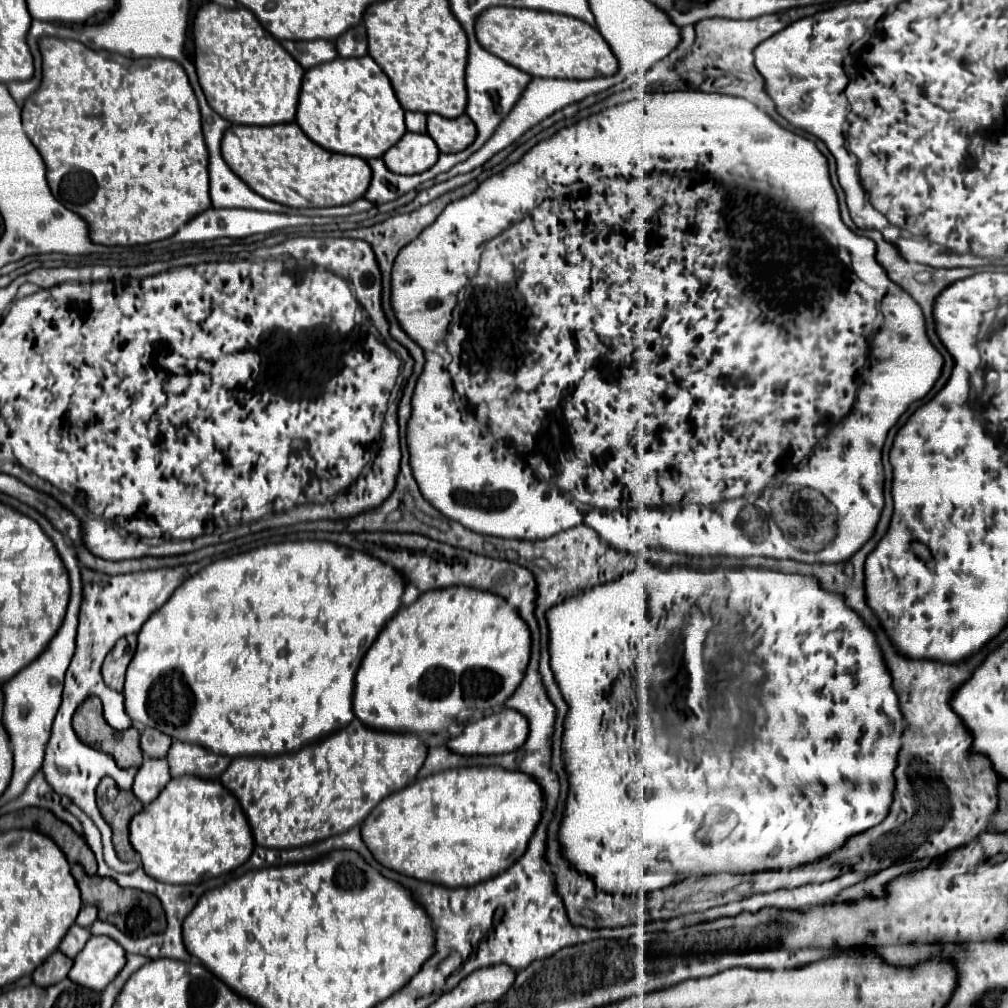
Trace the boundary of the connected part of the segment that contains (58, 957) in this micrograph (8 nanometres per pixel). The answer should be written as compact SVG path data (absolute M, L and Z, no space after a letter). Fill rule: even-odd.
M55 951L35 973L33 973L33 983L39 987L49 987L53 983L59 983L67 977L69 969L73 967L73 959L63 955L61 951Z

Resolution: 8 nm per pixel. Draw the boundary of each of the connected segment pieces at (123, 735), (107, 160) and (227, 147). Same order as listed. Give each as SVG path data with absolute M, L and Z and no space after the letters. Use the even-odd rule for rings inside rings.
M87 697L73 715L73 729L79 739L93 749L111 755L119 767L139 767L143 761L143 751L139 747L139 729L131 725L129 729L111 729L101 711L99 697Z
M45 37L39 41L39 49L43 55L43 83L39 91L35 91L23 105L23 127L31 143L41 153L45 165L47 165L47 181L53 191L53 195L71 211L79 213L89 223L89 235L93 243L99 245L147 245L161 239L167 239L175 235L185 223L189 223L193 217L197 217L201 211L211 207L211 195L209 195L209 151L203 139L201 129L201 113L199 103L195 99L195 93L189 85L185 69L173 61L173 59L129 59L117 53L109 51L95 51L85 47L79 41L71 39L55 39Z
M281 123L281 125L269 125L269 127L257 127L257 125L231 125L221 141L221 153L227 165L259 195L265 199L277 201L287 207L301 209L303 205L315 205L315 207L333 207L333 205L349 205L363 197L363 191L367 191L367 183L371 183L371 169L367 167L365 159L333 153L317 143L313 143L297 123Z

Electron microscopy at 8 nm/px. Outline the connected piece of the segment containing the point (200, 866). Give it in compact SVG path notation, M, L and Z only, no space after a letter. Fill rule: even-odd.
M185 775L179 779L171 779L167 787L159 793L155 801L145 805L133 819L131 819L131 845L141 855L141 863L147 875L159 879L163 883L201 883L211 877L219 877L231 869L243 865L255 847L251 827L239 801L231 791L227 791L219 781L199 779L193 775Z

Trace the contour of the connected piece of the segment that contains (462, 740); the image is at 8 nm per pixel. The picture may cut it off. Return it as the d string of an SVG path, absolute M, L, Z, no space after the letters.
M505 709L505 711L499 711L499 713L493 713L493 715L487 715L475 723L469 723L465 725L463 733L453 737L447 747L453 751L453 753L459 753L459 755L495 755L495 753L509 753L509 751L515 751L519 749L525 739L529 735L529 723L527 719L519 713L519 711L511 711L511 709Z

